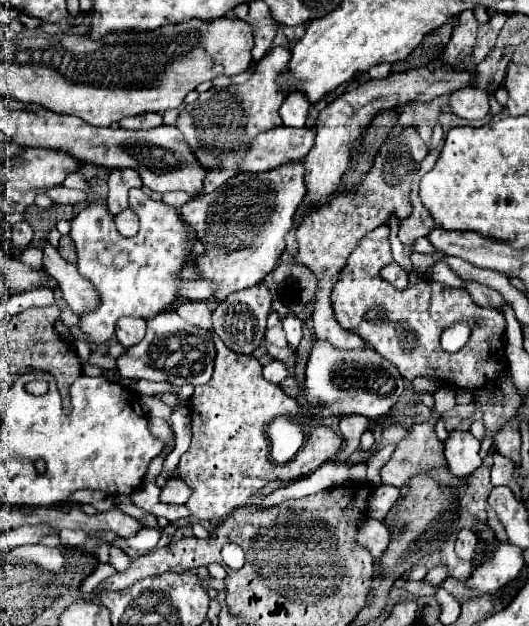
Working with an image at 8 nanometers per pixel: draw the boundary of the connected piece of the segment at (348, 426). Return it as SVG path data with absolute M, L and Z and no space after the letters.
M360 415L342 417L342 421L340 421L340 435L346 441L346 445L342 447L342 451L338 453L338 457L334 459L334 463L344 463L344 461L350 459L350 455L358 449L360 435L368 429L368 425L370 425L370 419L360 417Z

